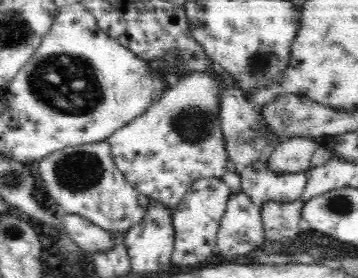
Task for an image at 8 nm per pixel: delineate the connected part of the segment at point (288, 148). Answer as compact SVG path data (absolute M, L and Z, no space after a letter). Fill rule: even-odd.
M302 136L289 140L277 146L268 161L269 168L276 175L304 173L312 168L311 158L318 149L318 139Z

